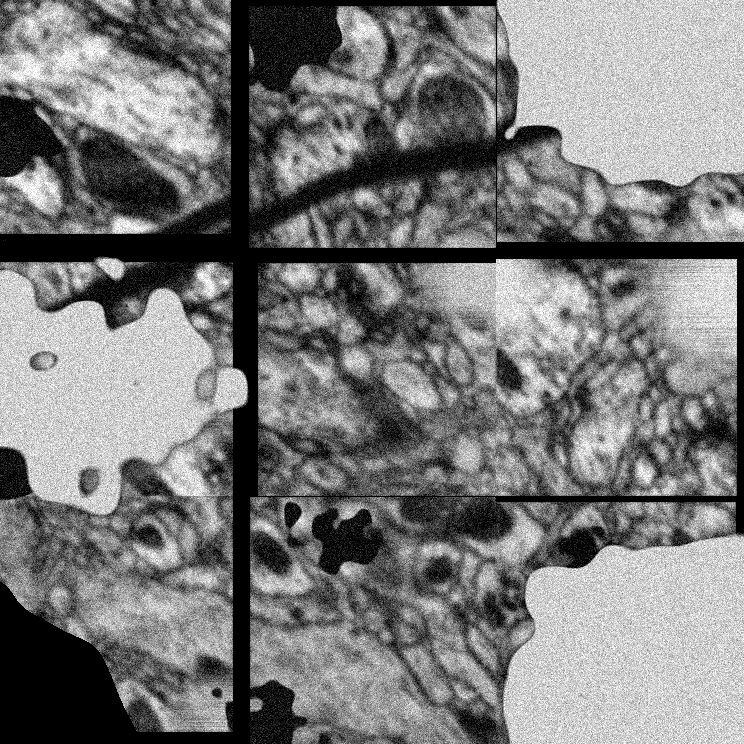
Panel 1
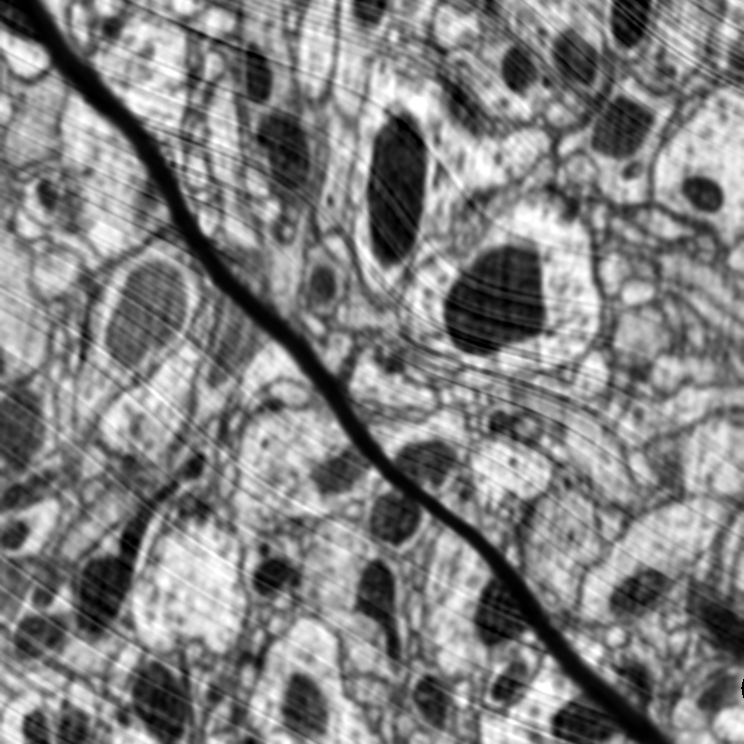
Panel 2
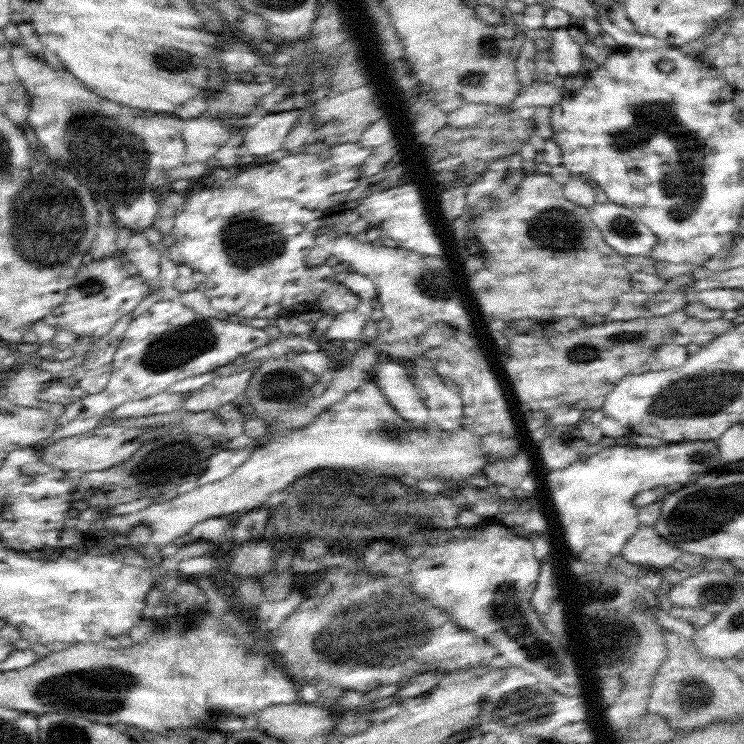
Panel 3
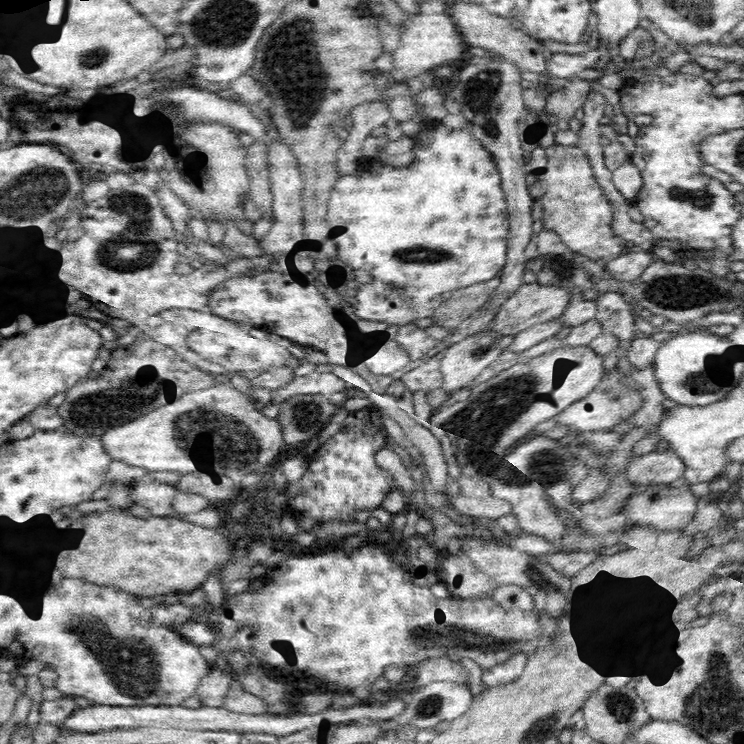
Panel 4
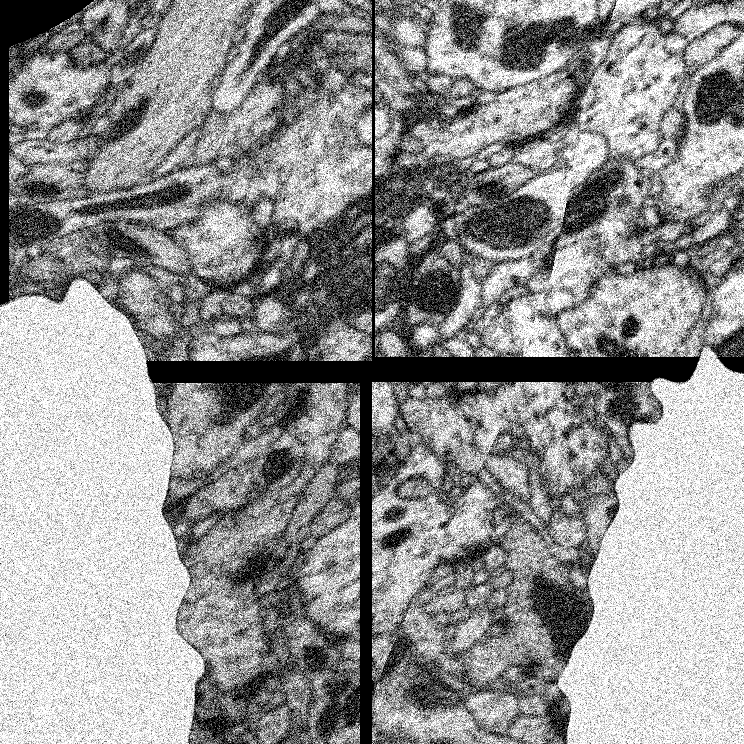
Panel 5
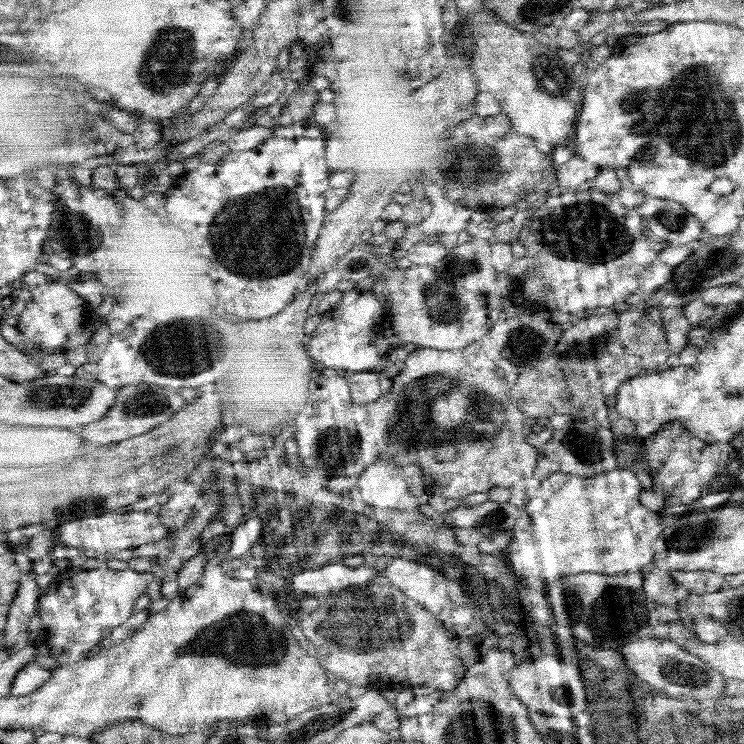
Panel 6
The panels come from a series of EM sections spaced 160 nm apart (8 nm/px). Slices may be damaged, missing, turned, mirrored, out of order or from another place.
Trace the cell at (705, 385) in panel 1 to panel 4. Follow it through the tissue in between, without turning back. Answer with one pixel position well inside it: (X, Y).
(563, 104)

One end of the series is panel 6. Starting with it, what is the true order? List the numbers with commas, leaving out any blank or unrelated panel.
6, 2, 3, 5, 4, 1

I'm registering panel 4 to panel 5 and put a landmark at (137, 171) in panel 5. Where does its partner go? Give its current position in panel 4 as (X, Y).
(529, 685)

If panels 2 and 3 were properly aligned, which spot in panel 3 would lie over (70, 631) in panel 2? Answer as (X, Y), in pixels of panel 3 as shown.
(622, 618)

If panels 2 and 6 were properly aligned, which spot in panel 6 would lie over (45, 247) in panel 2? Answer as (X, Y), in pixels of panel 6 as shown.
(309, 739)

